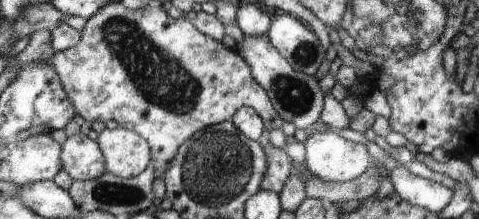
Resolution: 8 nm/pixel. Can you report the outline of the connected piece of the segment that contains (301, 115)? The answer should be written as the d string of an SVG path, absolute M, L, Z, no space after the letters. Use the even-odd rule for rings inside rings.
M266 35L243 37L243 43L237 44L235 48L245 60L257 83L268 92L269 100L275 105L285 122L291 122L297 130L306 130L320 120L323 105L324 93L319 87L319 80L302 72L297 72L290 67L287 59L271 45Z

